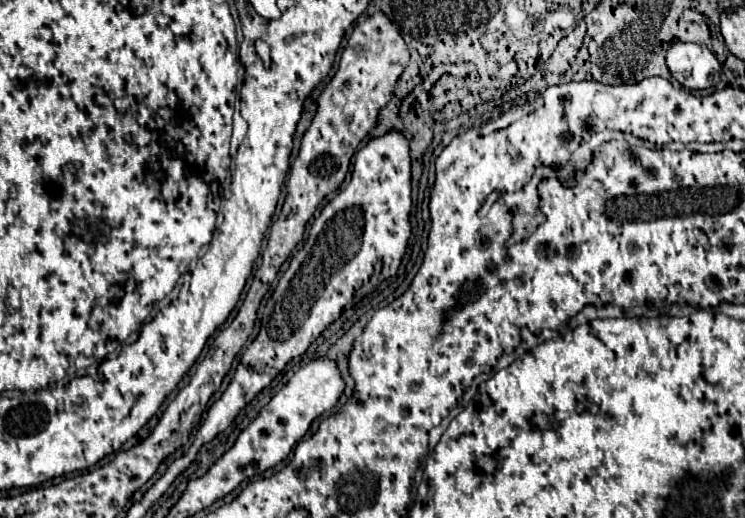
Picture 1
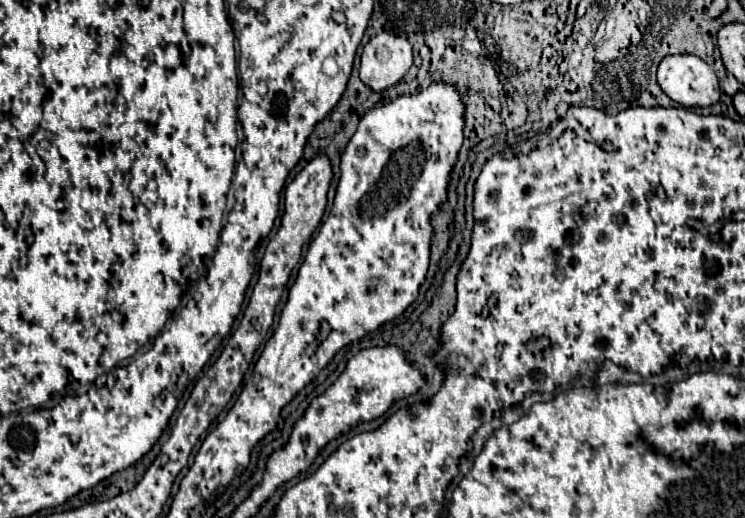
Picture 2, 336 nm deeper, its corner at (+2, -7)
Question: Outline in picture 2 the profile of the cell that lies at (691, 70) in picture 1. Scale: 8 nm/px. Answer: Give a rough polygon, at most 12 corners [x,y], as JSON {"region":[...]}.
{"region":[[669,55],[661,89],[683,107],[719,101],[715,71],[695,55]]}

